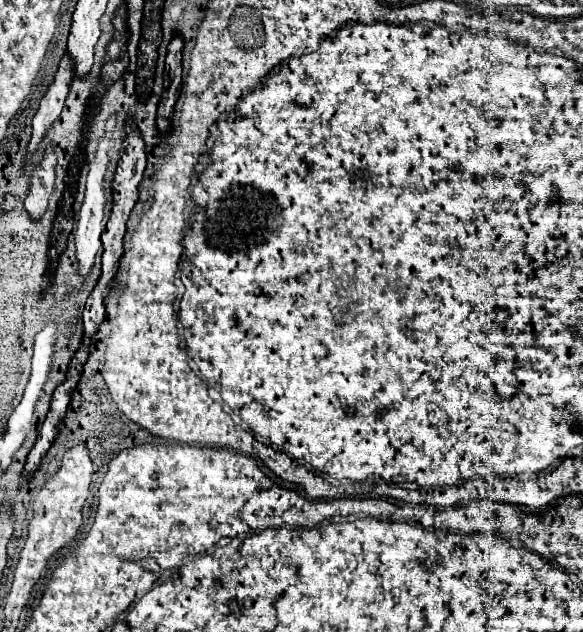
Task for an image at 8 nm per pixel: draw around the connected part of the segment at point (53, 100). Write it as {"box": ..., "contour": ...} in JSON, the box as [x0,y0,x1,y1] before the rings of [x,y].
{"box":[26,53,76,157],"contour":[[[64,53],[64,57],[60,59],[60,67],[58,67],[58,73],[54,75],[54,81],[50,83],[46,95],[42,97],[40,101],[40,109],[38,113],[34,115],[34,129],[32,129],[32,139],[30,139],[30,145],[28,145],[28,155],[26,157],[32,157],[32,153],[36,151],[38,143],[42,141],[44,133],[52,127],[52,123],[58,119],[62,107],[64,107],[64,101],[68,97],[68,91],[70,91],[70,83],[76,75],[76,67],[72,63],[72,57],[68,53]]]}

